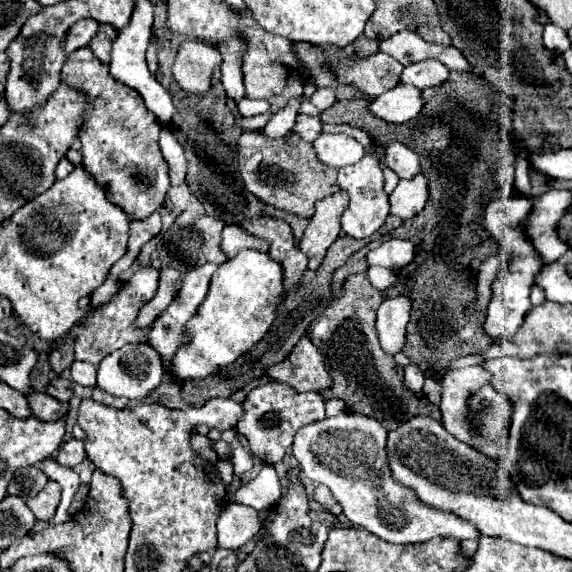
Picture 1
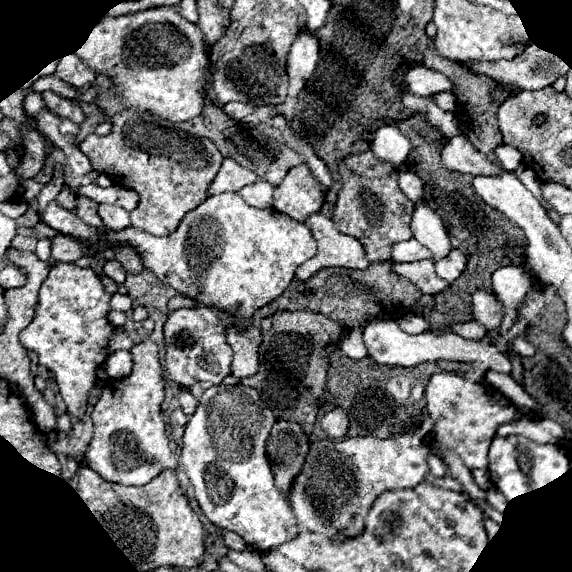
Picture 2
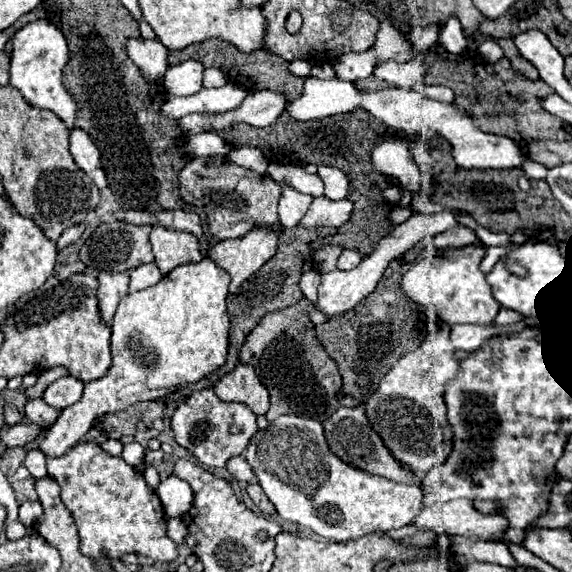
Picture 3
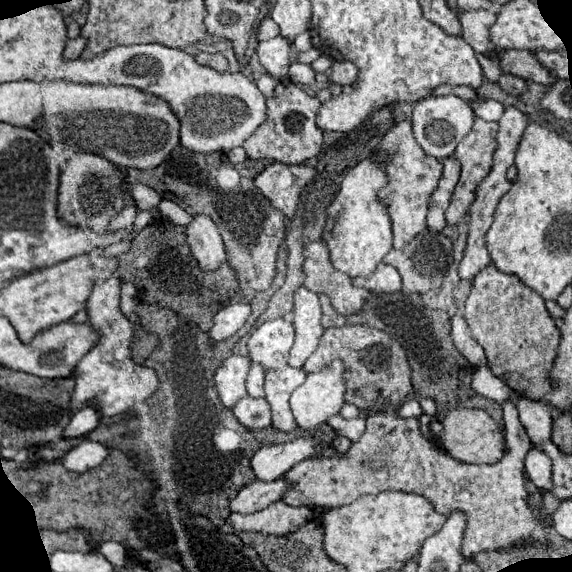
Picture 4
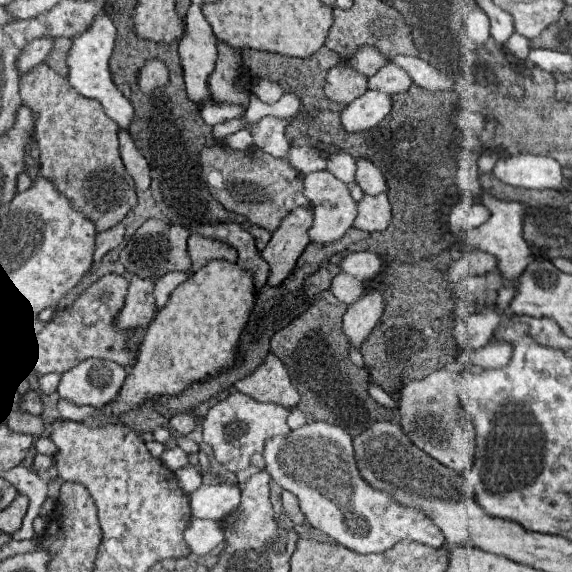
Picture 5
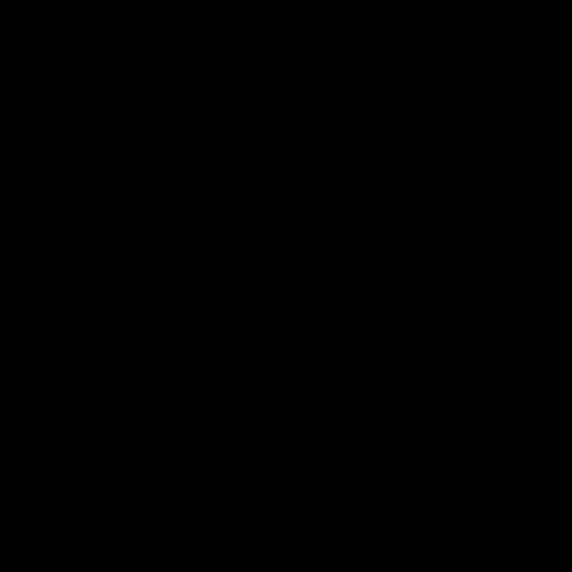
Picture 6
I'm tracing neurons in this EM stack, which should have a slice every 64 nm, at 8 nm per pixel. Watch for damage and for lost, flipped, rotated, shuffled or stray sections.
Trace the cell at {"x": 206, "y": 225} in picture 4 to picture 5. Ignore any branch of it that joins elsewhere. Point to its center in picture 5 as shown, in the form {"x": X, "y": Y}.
{"x": 359, "y": 320}

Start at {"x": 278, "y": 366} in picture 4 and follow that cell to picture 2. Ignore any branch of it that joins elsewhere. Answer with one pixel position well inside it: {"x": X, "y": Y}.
{"x": 413, "y": 251}

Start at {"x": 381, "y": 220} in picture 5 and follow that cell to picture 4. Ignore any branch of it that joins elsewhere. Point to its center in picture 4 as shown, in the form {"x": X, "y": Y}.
{"x": 229, "y": 377}

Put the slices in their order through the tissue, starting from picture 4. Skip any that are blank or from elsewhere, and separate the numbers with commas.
4, 1, 5, 3, 2

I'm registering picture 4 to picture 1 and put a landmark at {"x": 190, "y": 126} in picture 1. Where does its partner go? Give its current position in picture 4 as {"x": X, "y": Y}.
{"x": 460, "y": 377}

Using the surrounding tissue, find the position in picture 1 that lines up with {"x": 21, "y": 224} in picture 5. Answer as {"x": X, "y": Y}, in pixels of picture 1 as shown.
{"x": 58, "y": 213}

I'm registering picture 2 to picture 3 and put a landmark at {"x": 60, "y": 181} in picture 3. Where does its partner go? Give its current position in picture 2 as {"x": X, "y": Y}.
{"x": 265, "y": 65}

